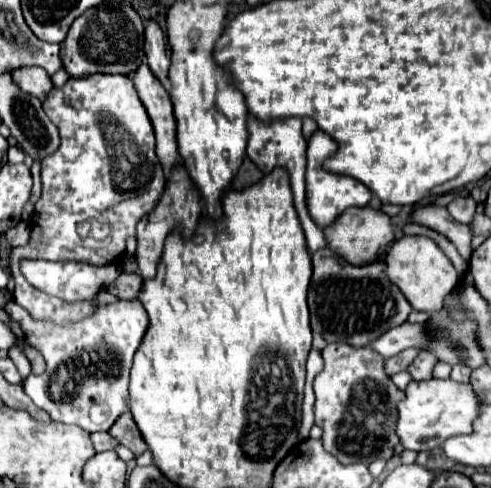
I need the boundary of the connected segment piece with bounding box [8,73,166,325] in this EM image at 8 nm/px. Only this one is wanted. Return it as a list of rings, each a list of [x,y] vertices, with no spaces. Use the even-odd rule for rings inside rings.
[[[88,75],[88,77],[70,77],[66,85],[54,87],[48,95],[48,99],[42,103],[44,113],[48,119],[58,127],[60,131],[60,147],[56,153],[42,159],[42,195],[36,201],[36,211],[32,215],[32,231],[30,241],[24,247],[14,247],[8,253],[8,267],[14,275],[14,301],[24,307],[32,319],[36,321],[52,321],[56,325],[68,325],[82,321],[90,317],[98,303],[96,299],[90,301],[76,301],[66,303],[58,297],[52,297],[48,293],[42,293],[34,289],[22,275],[20,263],[24,259],[46,259],[46,261],[80,261],[96,267],[104,267],[108,263],[118,261],[126,253],[126,239],[136,235],[136,225],[142,217],[150,215],[156,205],[160,203],[160,197],[164,195],[166,187],[166,175],[158,163],[158,157],[154,153],[154,127],[150,123],[150,117],[144,109],[144,105],[138,99],[134,81],[128,75]],[[56,199],[60,201],[58,219],[56,217]],[[86,219],[96,219],[100,223],[106,223],[110,227],[110,235],[102,241],[94,237],[80,237],[76,231],[76,225]]]

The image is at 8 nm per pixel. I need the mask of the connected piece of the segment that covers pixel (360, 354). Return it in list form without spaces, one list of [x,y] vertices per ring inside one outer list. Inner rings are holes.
[[[328,343],[322,349],[324,367],[314,379],[314,413],[316,425],[324,429],[324,447],[332,451],[340,459],[340,463],[366,463],[370,465],[374,459],[390,459],[394,455],[394,447],[398,445],[394,427],[396,427],[396,403],[404,397],[404,393],[390,381],[384,371],[384,357],[370,347],[352,347],[348,343]]]

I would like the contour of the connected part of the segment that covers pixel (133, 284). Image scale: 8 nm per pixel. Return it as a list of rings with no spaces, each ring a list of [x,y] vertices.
[[[120,273],[120,277],[108,287],[110,293],[114,293],[118,299],[126,299],[126,301],[136,301],[138,293],[142,289],[142,279],[140,275],[128,275],[128,273]]]

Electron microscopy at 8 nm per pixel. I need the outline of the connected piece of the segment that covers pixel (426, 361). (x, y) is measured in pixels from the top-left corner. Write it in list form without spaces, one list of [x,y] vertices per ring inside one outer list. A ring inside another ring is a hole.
[[[422,351],[422,353],[412,361],[412,365],[408,367],[408,373],[410,373],[412,379],[416,379],[416,381],[430,379],[430,377],[432,377],[432,367],[434,367],[436,363],[438,363],[438,359],[436,359],[434,353]]]

